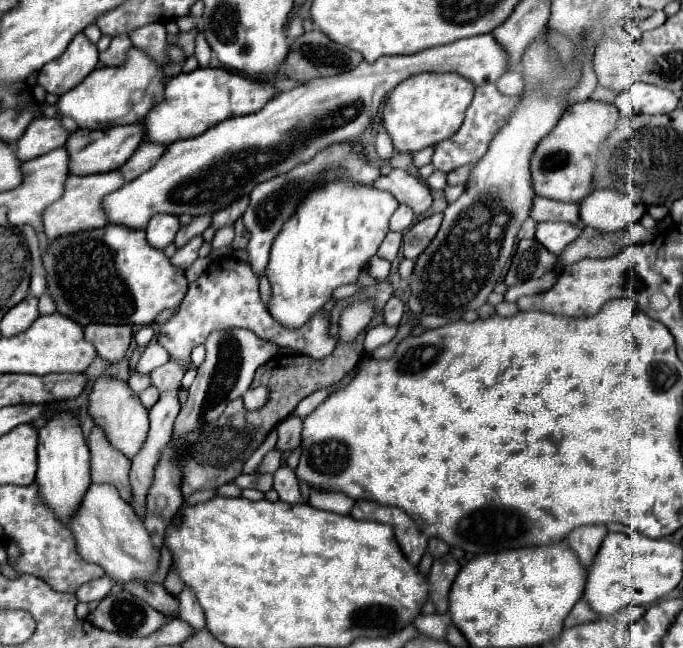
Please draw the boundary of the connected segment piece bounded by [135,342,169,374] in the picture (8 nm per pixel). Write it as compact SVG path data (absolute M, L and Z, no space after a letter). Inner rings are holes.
M151 342L151 344L147 346L147 350L143 352L143 356L141 356L135 372L139 372L139 374L149 374L149 372L153 372L155 368L163 366L167 360L169 360L169 356L167 356L167 352L159 346L159 342Z

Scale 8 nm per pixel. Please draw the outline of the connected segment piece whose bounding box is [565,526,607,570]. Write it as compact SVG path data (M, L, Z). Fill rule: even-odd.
M587 526L587 528L575 528L567 538L565 544L577 554L581 566L589 570L593 566L593 560L601 548L601 542L607 534L605 526Z

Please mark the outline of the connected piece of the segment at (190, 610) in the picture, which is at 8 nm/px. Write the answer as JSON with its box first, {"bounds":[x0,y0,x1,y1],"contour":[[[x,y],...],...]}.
{"bounds":[179,586,205,630],"contour":[[[185,586],[179,594],[179,618],[189,622],[195,630],[201,630],[205,628],[205,614],[203,614],[203,608],[201,604],[197,602],[197,596],[195,592]]]}

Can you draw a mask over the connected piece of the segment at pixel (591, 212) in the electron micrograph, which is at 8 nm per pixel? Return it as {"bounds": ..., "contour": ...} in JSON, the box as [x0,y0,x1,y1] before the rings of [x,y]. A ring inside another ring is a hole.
{"bounds":[579,190,645,232],"contour":[[[593,190],[579,204],[581,224],[599,232],[623,230],[643,214],[645,206],[635,194],[621,194],[615,190]]]}

